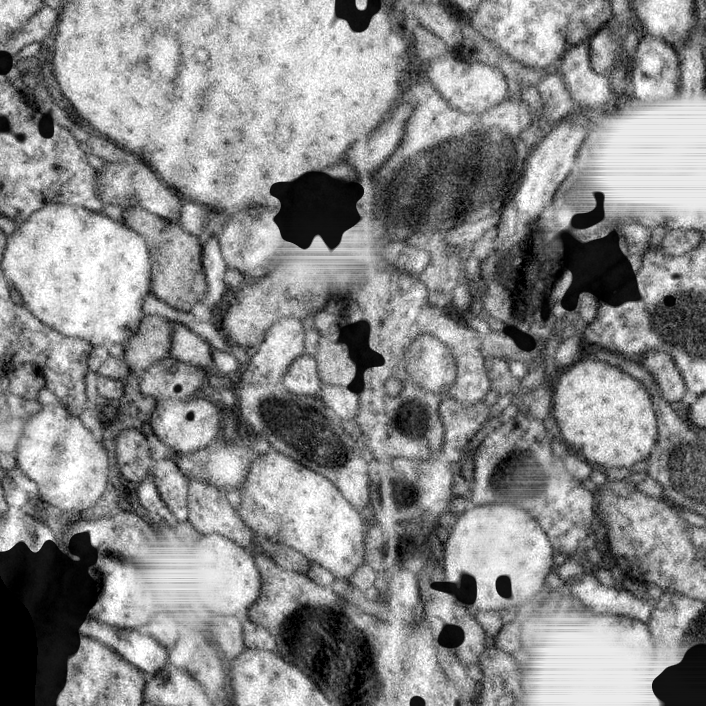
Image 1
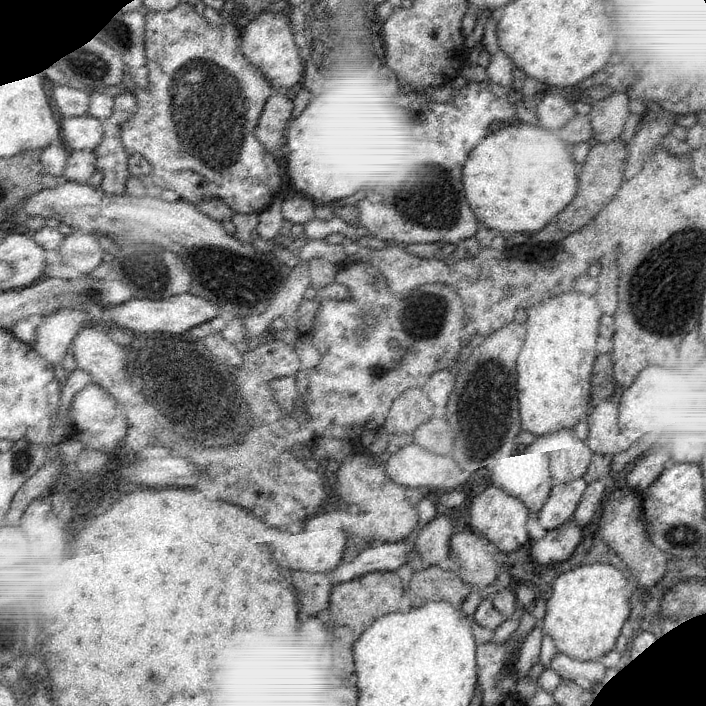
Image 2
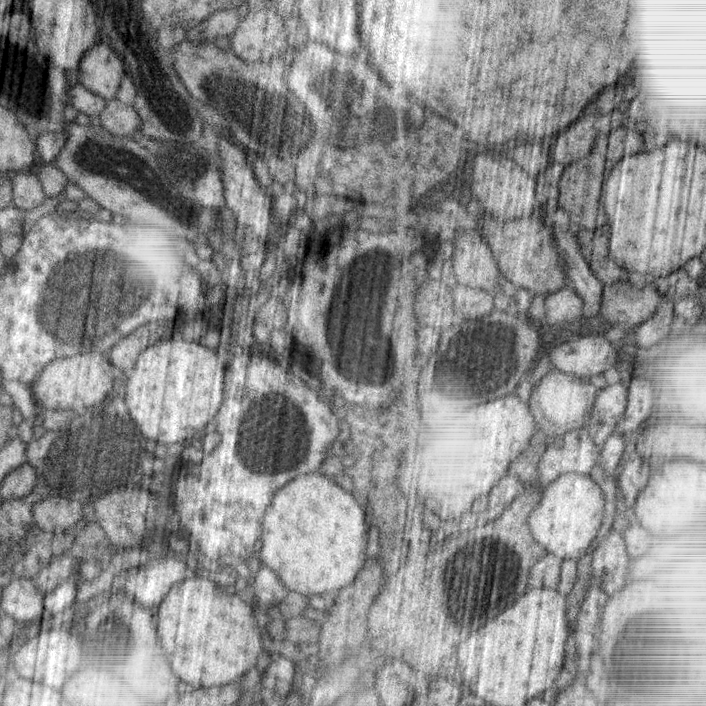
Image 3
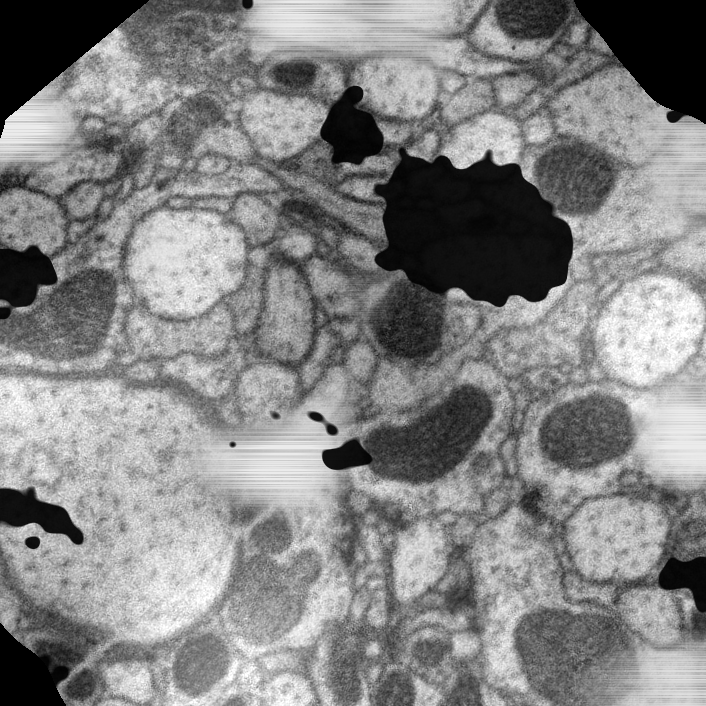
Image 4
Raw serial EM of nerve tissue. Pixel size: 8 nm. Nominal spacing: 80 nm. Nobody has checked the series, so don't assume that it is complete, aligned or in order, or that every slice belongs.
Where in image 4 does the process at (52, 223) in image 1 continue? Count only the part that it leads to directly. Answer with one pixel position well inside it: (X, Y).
(179, 262)

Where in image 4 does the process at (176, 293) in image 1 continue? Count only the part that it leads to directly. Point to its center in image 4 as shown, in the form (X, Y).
(148, 334)

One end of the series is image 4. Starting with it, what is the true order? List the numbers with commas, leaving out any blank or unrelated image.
4, 3, 2, 1

